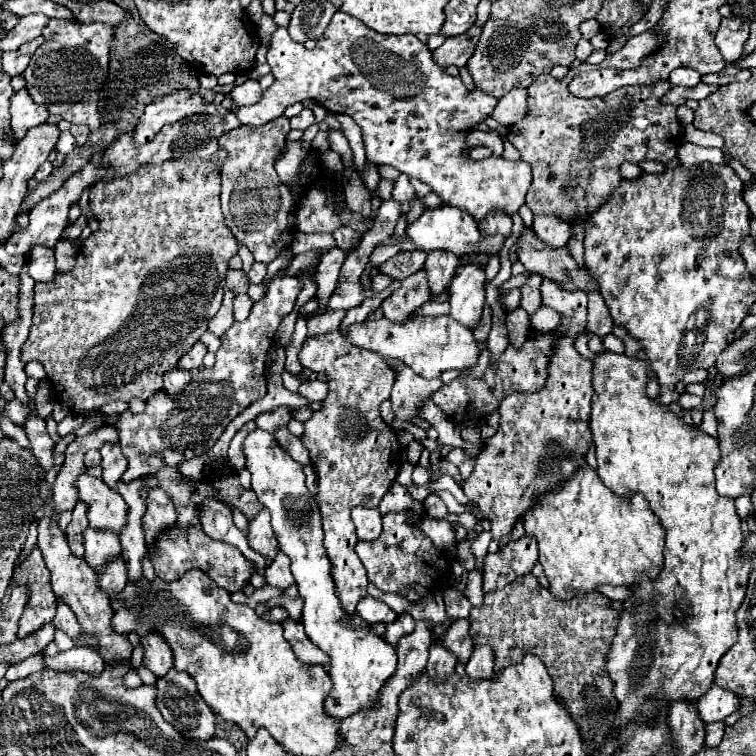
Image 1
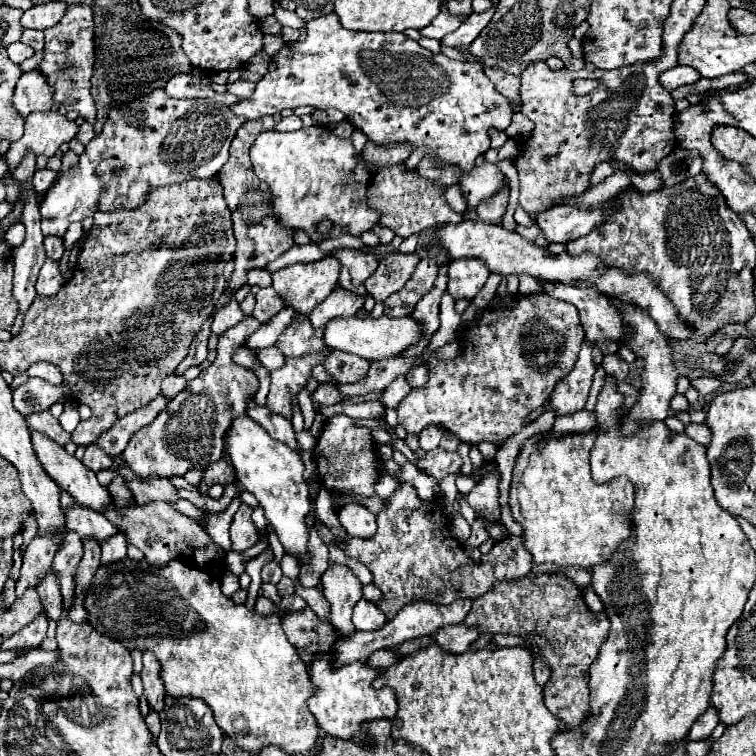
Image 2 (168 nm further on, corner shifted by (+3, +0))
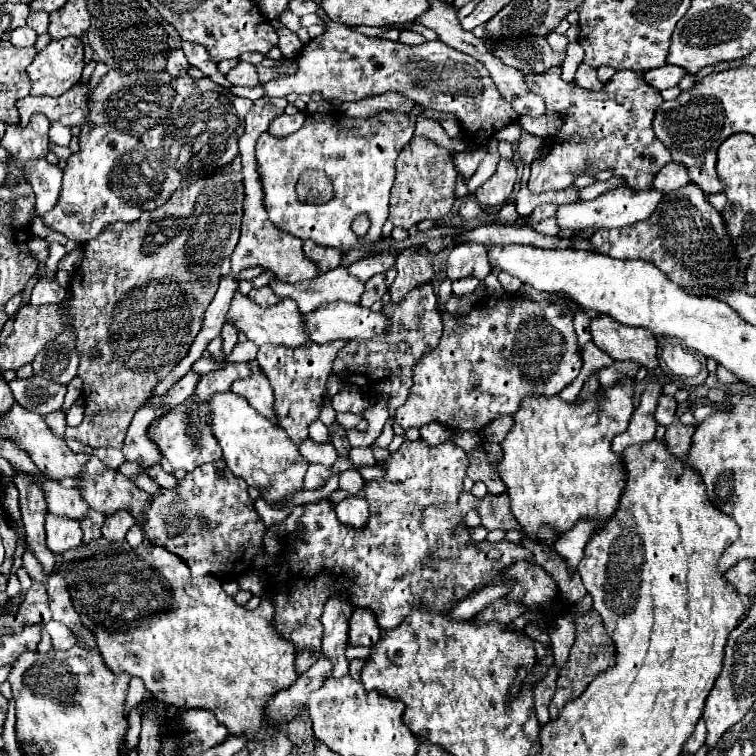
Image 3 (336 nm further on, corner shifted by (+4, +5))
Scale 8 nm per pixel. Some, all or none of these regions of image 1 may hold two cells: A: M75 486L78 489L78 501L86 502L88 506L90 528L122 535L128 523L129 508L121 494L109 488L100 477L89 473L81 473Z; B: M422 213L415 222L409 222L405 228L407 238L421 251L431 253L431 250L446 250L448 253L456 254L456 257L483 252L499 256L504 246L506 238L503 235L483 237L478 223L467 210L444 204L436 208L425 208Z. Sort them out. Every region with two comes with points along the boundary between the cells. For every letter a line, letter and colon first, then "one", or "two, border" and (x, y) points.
A: one
B: one

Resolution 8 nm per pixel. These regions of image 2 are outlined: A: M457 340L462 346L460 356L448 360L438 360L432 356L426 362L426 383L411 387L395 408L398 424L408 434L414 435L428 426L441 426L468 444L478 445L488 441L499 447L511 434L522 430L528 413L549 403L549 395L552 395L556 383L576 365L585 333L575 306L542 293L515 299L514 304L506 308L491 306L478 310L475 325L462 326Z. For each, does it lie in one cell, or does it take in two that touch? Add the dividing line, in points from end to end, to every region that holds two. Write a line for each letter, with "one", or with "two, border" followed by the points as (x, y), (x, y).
A: one

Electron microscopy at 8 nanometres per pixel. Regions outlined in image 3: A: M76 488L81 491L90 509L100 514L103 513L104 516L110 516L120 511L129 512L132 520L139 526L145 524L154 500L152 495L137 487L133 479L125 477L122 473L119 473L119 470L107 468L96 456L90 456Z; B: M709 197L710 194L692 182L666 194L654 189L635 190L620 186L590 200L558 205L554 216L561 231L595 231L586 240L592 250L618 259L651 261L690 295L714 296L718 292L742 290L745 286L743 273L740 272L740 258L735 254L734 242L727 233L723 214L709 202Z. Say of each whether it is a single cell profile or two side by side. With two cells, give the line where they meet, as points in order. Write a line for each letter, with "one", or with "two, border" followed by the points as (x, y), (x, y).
A: one
B: two, border (664, 194), (654, 210), (646, 218), (620, 227), (598, 228), (594, 230)

